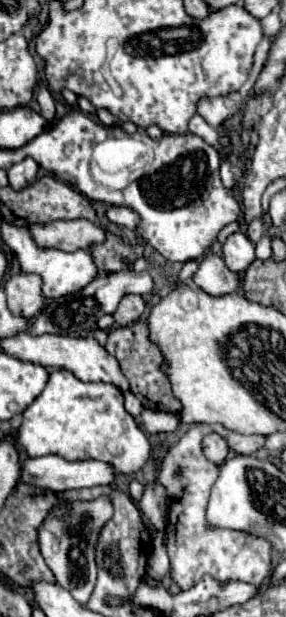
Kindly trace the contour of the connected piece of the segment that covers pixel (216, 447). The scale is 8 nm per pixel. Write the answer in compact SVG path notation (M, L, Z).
M208 434L202 440L202 450L204 450L204 456L216 466L220 466L228 456L228 444L220 434Z

